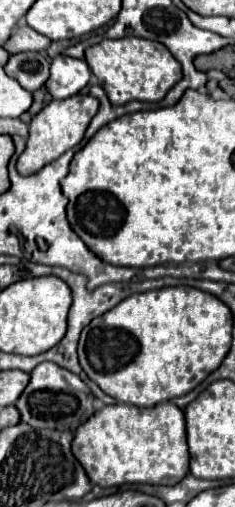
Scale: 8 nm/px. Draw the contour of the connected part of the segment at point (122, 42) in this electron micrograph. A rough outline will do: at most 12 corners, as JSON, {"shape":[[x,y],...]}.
{"shape":[[105,38],[85,62],[113,106],[159,102],[181,80],[161,42]]}

